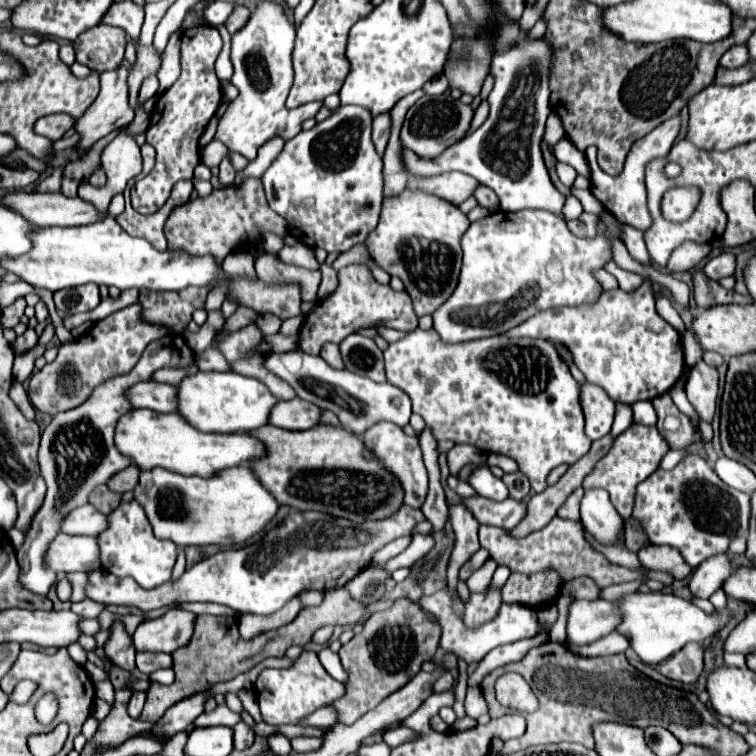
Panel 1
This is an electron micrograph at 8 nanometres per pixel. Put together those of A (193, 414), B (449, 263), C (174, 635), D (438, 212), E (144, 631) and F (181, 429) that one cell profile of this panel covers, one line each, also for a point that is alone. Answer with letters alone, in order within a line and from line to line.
A
B D
C E
F

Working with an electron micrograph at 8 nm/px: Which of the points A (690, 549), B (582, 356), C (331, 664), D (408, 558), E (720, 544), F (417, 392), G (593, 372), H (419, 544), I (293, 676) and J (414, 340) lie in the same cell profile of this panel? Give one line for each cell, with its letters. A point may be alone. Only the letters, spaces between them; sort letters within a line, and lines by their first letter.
A E
B G
C
D H
F J
I

